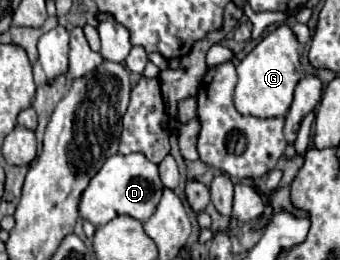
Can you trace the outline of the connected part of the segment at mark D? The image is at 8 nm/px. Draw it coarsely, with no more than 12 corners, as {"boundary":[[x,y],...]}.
{"boundary":[[113,154],[79,212],[95,226],[119,214],[145,222],[163,194],[143,154]]}

